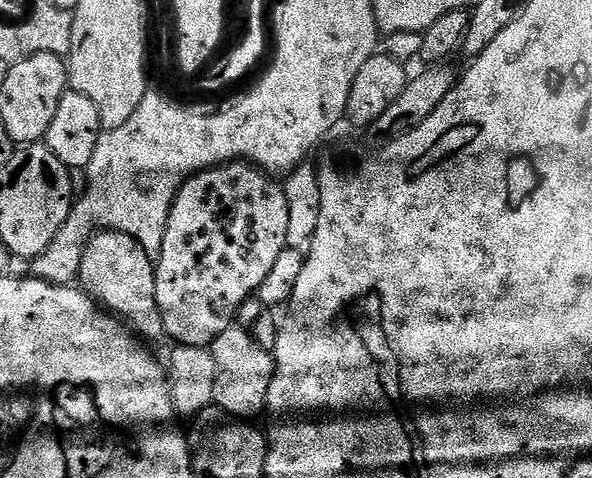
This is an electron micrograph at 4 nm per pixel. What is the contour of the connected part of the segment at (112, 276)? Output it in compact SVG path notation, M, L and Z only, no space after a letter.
M98 230L85 245L79 282L94 302L128 323L142 339L164 339L163 316L159 312L159 300L155 300L156 275L154 259L143 252L135 239L123 232Z

